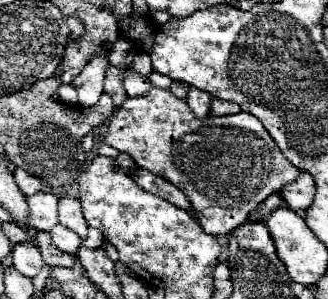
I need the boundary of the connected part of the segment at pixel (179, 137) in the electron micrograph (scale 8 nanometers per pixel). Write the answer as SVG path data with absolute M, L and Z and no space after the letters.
M150 88L144 96L128 98L122 106L118 106L108 122L108 134L104 142L118 152L128 154L140 168L162 176L180 188L190 200L192 212L198 218L202 230L210 236L230 234L236 226L244 224L248 214L270 194L278 192L284 184L290 184L298 178L300 170L294 168L286 156L282 156L280 148L274 144L266 128L252 114L238 112L232 116L208 116L198 118L190 112L186 100L176 98L170 90Z

